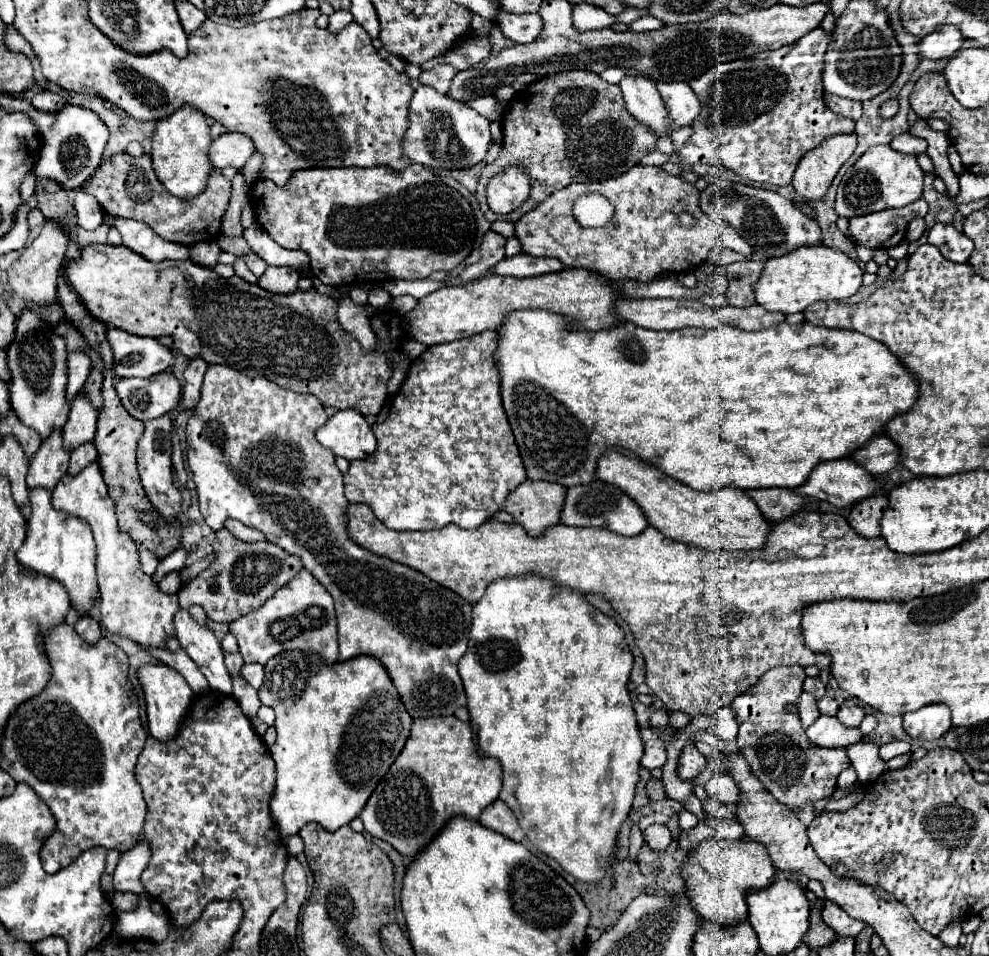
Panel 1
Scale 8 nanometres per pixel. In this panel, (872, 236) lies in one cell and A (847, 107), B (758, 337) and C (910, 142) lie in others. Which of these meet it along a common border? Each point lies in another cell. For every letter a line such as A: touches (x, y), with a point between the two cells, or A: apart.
A: apart
B: apart
C: apart

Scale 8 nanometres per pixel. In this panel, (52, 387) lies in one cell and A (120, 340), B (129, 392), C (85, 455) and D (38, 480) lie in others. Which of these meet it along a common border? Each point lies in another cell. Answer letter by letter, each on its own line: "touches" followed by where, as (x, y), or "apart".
A: apart
B: apart
C: apart
D: touches (50, 434)

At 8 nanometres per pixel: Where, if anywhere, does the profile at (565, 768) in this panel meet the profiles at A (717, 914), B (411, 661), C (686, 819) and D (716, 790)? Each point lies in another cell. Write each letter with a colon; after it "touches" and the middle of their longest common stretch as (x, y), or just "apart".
A: apart
B: touches (460, 676)
C: apart
D: apart

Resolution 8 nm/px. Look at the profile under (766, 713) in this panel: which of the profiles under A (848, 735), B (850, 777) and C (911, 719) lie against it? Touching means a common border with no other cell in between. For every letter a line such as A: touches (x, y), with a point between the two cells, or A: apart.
A: touches (820, 746)
B: touches (838, 775)
C: apart

